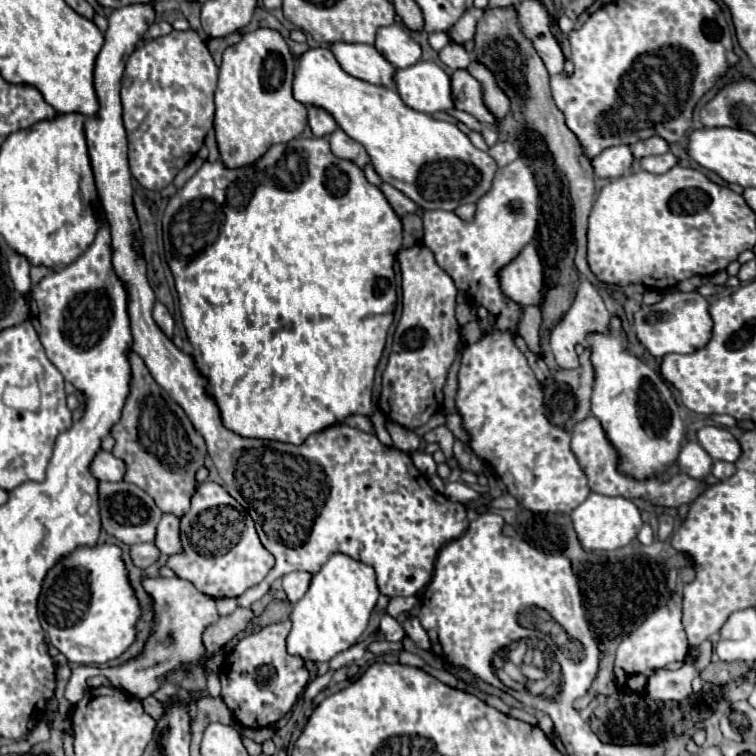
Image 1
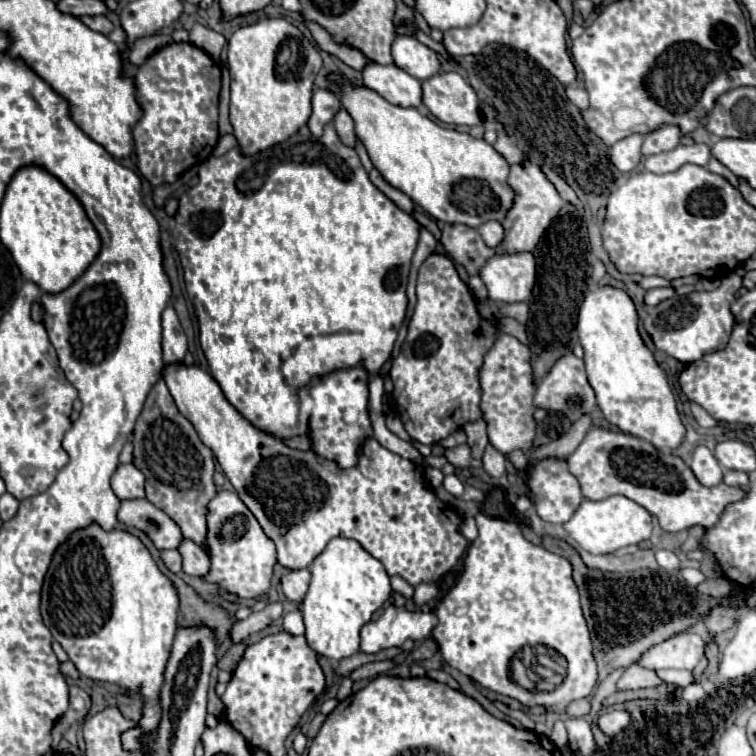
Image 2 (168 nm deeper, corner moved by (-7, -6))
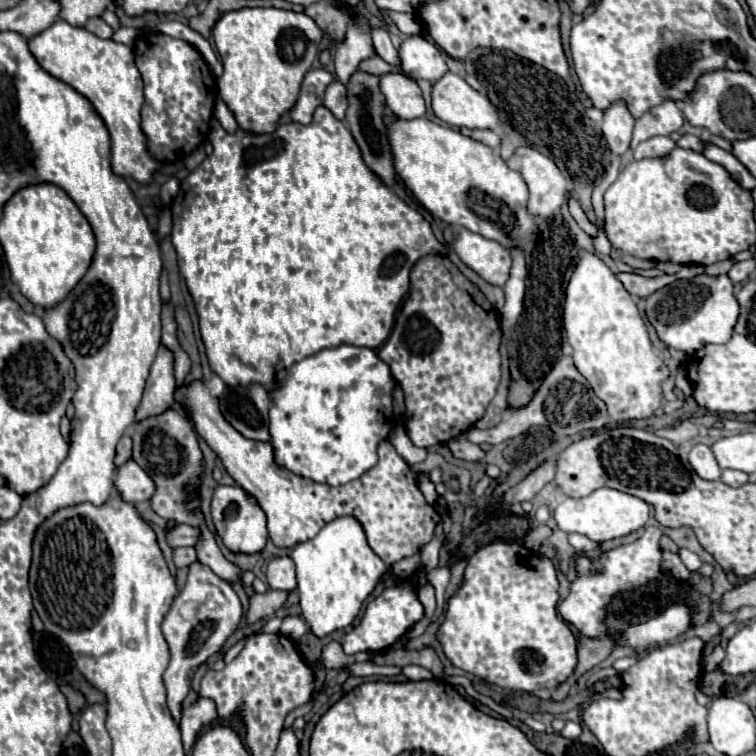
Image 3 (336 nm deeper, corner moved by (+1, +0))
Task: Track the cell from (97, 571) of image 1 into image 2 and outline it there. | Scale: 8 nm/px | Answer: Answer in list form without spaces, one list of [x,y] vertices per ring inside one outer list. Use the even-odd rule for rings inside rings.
[[[92,524],[84,530],[76,530],[54,554],[48,574],[42,586],[42,618],[54,640],[60,642],[68,658],[74,662],[78,672],[86,678],[112,682],[124,688],[138,688],[144,696],[144,716],[138,722],[138,728],[122,734],[124,748],[140,748],[138,736],[142,732],[154,732],[160,720],[160,686],[164,680],[164,666],[170,656],[172,640],[176,634],[176,610],[178,596],[172,582],[158,570],[150,552],[144,544],[120,530],[102,530],[98,524]]]

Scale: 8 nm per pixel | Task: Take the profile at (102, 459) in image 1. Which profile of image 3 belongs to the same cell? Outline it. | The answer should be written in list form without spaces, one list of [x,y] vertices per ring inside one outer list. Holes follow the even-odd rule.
[[[128,460],[126,464],[122,464],[118,468],[114,484],[116,484],[118,492],[122,494],[122,498],[132,504],[150,500],[156,490],[154,480],[134,460]]]

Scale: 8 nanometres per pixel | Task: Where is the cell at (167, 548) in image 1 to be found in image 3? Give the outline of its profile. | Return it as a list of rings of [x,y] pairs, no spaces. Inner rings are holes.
[[[194,562],[188,572],[188,582],[184,590],[176,596],[170,612],[162,622],[164,640],[170,646],[170,664],[164,672],[164,686],[168,690],[168,708],[174,720],[180,720],[182,700],[186,698],[192,674],[200,664],[204,664],[212,654],[216,654],[226,638],[238,628],[242,620],[242,604],[234,588],[218,578],[208,566]]]

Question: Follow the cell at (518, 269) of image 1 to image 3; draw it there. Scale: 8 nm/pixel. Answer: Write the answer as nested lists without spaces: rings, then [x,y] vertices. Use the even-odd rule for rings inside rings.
[[[458,228],[452,248],[458,254],[458,258],[486,282],[494,286],[506,284],[512,266],[512,256],[500,244],[480,234],[468,232],[468,228]]]

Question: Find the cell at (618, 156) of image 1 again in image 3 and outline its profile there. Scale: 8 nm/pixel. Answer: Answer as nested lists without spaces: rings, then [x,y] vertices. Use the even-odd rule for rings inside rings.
[[[616,100],[616,104],[610,104],[604,110],[602,132],[614,154],[622,156],[628,150],[630,138],[632,138],[632,126],[634,126],[634,118],[628,112],[628,106],[624,104],[624,100]]]

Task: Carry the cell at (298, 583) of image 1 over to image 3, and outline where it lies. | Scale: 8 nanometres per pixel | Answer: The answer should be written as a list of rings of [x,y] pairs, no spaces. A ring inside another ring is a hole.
[[[290,556],[272,558],[266,568],[266,580],[274,590],[294,590],[296,588],[296,566]]]

